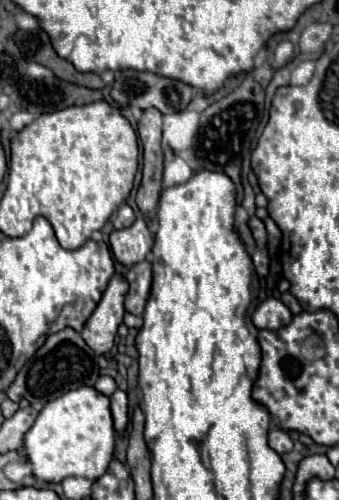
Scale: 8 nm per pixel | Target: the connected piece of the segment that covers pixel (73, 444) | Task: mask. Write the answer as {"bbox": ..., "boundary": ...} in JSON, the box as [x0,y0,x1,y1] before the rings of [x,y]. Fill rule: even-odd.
{"bbox":[23,387,115,483],"boundary":[[[93,387],[63,393],[57,401],[49,401],[49,405],[41,409],[33,427],[23,437],[23,447],[35,479],[61,483],[65,477],[101,477],[113,459],[115,447],[115,427],[109,399]]]}

